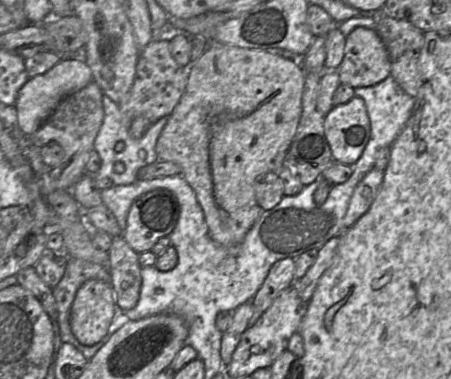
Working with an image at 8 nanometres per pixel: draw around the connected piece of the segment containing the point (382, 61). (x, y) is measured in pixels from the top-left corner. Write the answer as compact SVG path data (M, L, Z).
M357 27L345 40L343 60L338 67L340 82L353 88L373 86L390 75L390 59L386 47L375 29Z

